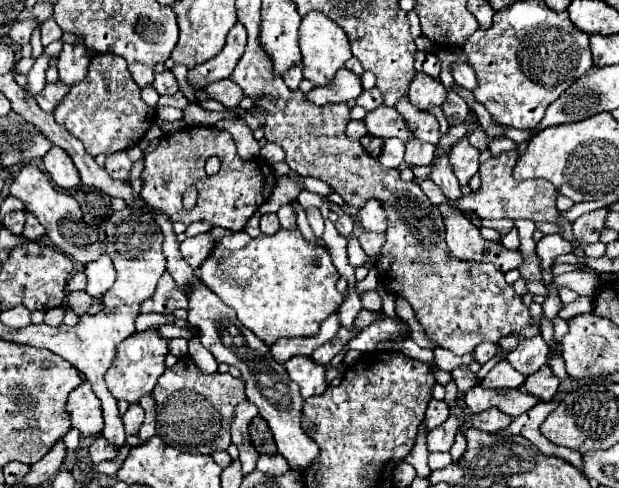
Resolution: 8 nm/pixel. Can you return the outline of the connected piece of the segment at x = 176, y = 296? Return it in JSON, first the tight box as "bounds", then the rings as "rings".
{"bounds":[141,272,187,314],"rings":[[[165,272],[159,278],[155,294],[141,304],[141,312],[157,312],[157,314],[171,314],[177,308],[187,308],[187,296],[183,290],[177,290],[177,284],[173,278],[169,278],[169,272]]]}

